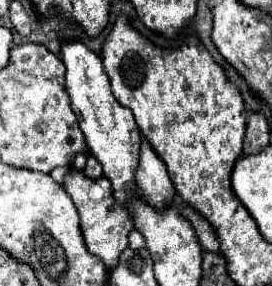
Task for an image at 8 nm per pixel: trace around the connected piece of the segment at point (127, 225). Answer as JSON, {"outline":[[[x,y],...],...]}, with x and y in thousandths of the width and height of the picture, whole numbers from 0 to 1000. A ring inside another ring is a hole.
{"outline":[[[272,594],[265,608],[243,615],[235,657],[257,678],[257,692],[272,699],[279,734],[294,748],[294,797],[301,797],[324,874],[346,895],[375,902],[375,916],[397,937],[419,937],[434,923],[434,895],[471,860],[471,818],[478,818],[478,804],[493,804],[493,776],[485,776],[478,748],[456,727],[441,727],[441,713],[419,706],[404,629],[382,615],[360,629],[331,629],[301,601]]]}

